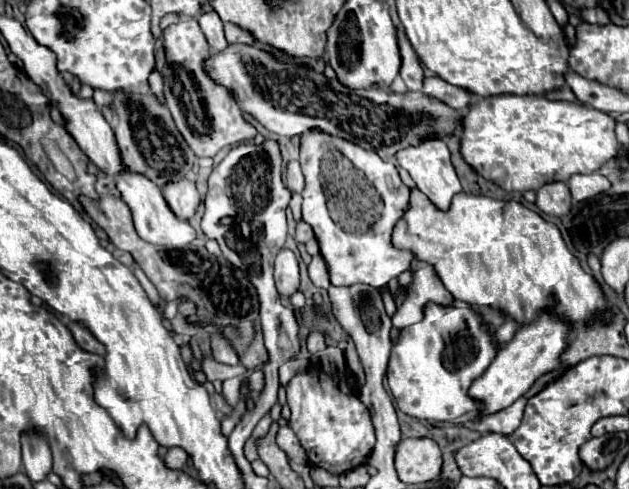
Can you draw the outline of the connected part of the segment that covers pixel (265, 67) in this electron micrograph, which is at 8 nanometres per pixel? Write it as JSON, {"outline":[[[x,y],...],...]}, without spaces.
{"outline":[[[229,45],[225,51],[215,53],[207,59],[209,75],[225,85],[237,105],[253,115],[265,129],[273,131],[275,135],[303,135],[305,131],[327,131],[327,135],[335,135],[341,139],[347,139],[363,149],[377,151],[381,159],[395,157],[399,149],[403,147],[417,147],[427,139],[427,135],[435,135],[435,139],[445,139],[451,135],[463,133],[463,119],[465,115],[461,111],[455,111],[453,107],[447,107],[445,103],[439,103],[439,99],[431,99],[429,95],[423,95],[423,91],[393,91],[393,89],[359,89],[351,91],[345,85],[341,85],[337,79],[327,79],[321,73],[315,73],[311,69],[305,69],[297,63],[279,63],[273,55],[249,47],[249,45]]]}

